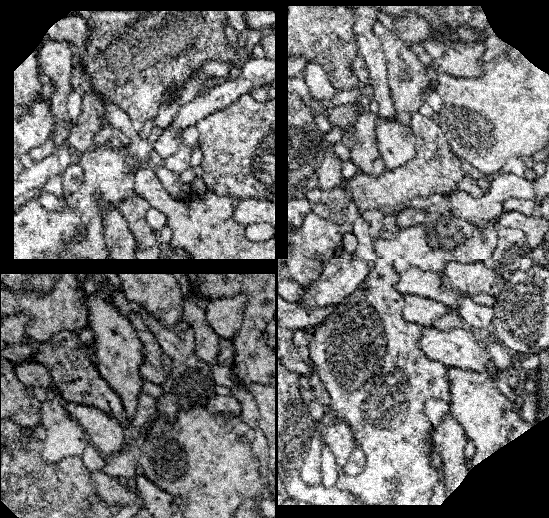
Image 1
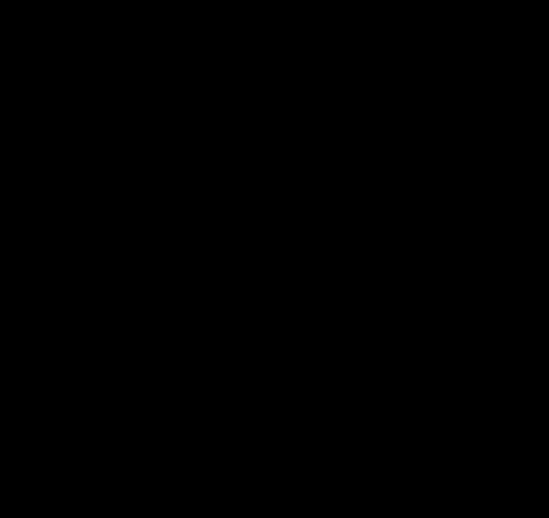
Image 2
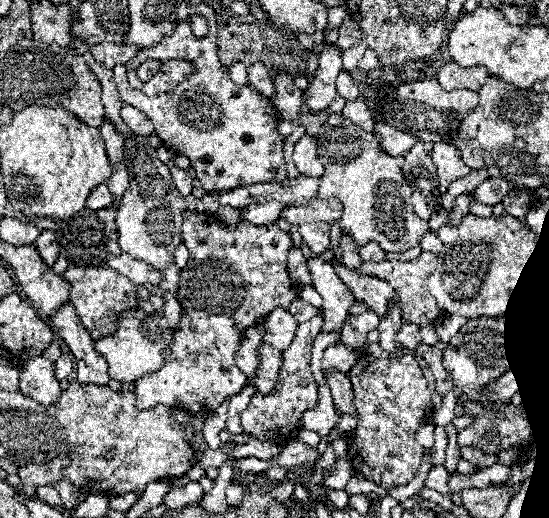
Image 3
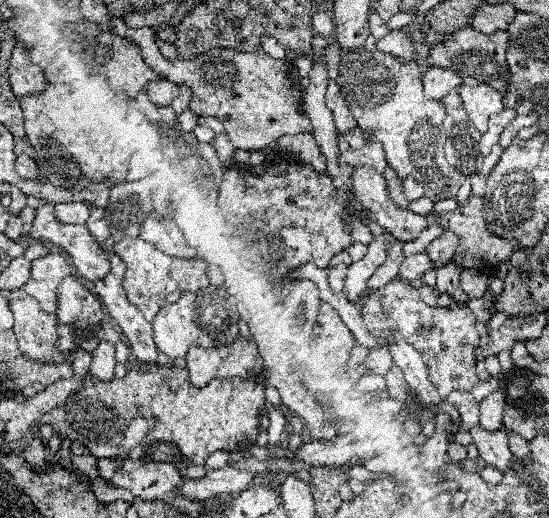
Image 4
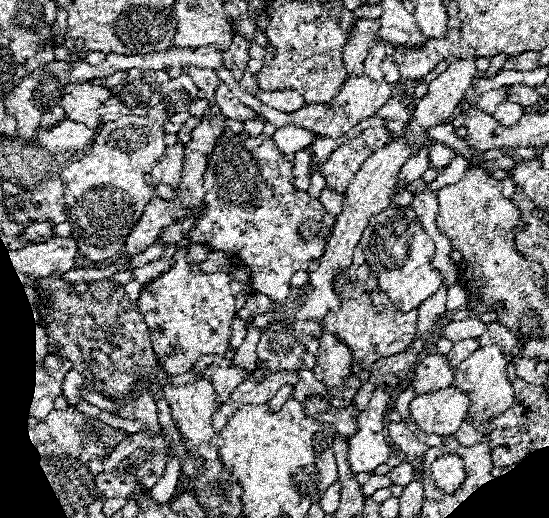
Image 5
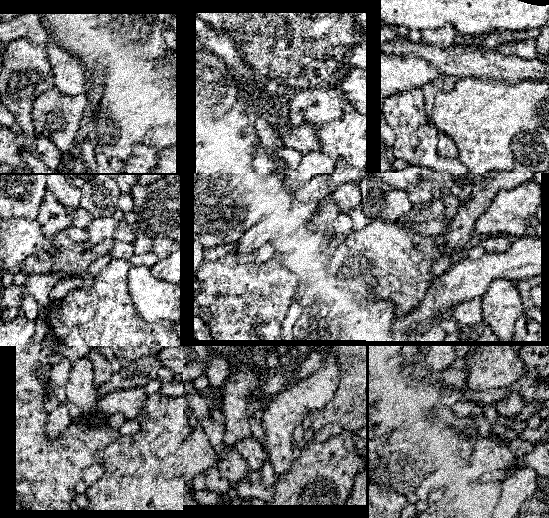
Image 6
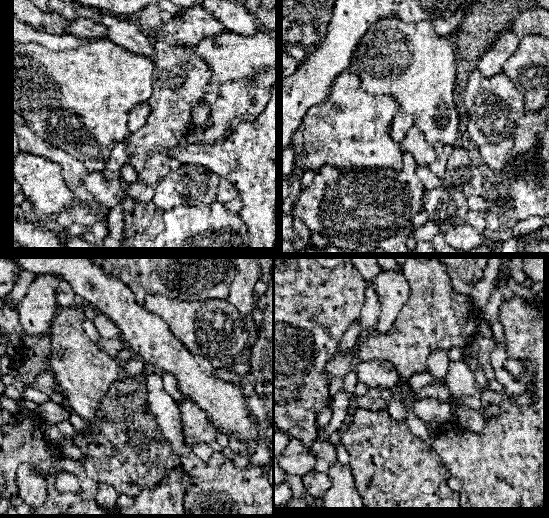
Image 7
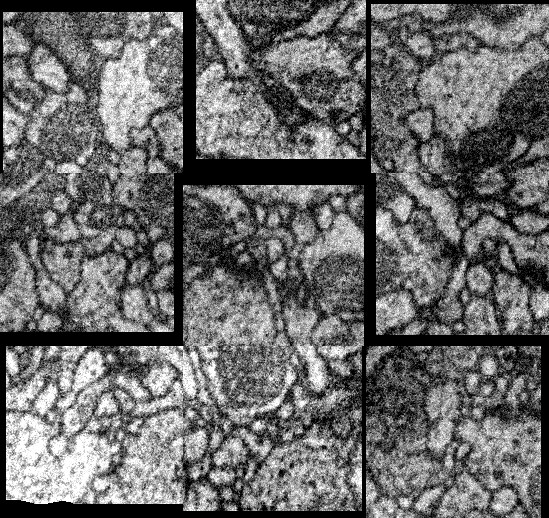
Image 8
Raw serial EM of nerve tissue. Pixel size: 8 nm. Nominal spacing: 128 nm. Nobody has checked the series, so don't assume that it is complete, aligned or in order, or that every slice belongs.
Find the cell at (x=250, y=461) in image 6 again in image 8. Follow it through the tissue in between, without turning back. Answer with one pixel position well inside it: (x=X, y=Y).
(x=233, y=452)

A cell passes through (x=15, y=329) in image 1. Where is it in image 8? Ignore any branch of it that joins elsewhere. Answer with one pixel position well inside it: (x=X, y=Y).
(x=504, y=500)

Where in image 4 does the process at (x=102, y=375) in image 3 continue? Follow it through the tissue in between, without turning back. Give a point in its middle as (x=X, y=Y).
(x=133, y=324)

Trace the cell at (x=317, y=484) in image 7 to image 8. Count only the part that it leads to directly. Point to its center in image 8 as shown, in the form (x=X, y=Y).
(x=217, y=477)

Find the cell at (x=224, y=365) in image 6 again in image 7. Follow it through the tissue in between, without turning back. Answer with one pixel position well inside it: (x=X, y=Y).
(x=434, y=317)

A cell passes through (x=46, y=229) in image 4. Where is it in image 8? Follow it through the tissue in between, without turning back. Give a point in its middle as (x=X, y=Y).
(x=532, y=173)

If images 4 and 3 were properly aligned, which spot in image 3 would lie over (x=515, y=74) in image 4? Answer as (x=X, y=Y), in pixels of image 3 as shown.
(x=487, y=138)

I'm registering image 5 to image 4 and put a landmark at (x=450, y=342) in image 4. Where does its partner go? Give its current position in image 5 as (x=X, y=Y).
(x=306, y=18)

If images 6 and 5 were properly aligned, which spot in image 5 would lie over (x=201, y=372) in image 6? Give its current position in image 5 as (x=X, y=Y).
(x=402, y=101)

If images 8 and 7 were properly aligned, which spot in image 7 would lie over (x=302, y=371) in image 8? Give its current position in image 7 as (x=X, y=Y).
(x=239, y=375)

